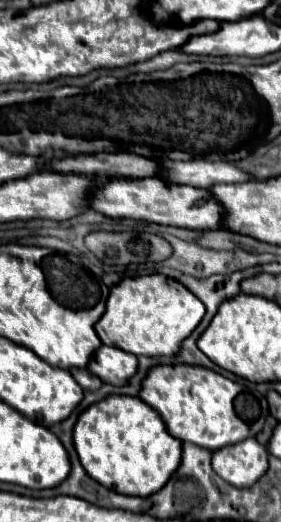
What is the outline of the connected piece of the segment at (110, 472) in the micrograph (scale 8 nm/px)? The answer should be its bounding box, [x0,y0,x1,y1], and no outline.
[73,396,181,496]

